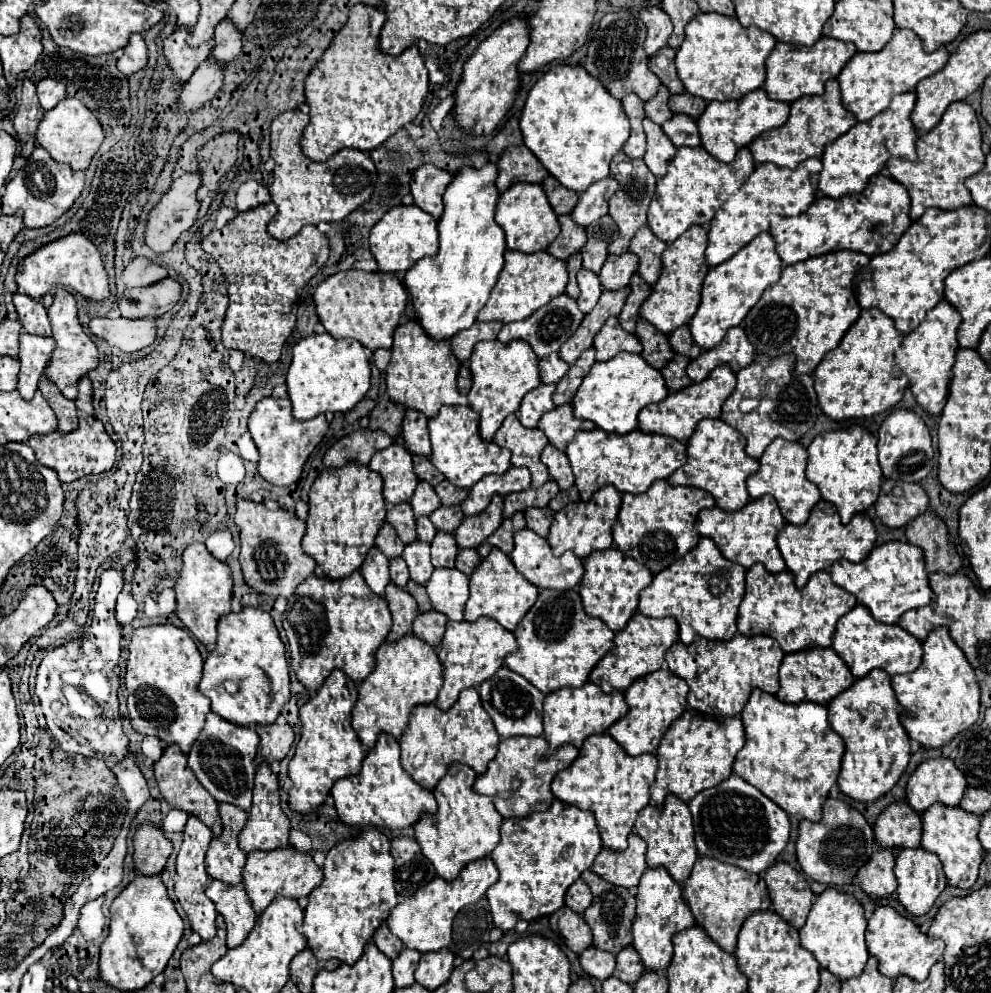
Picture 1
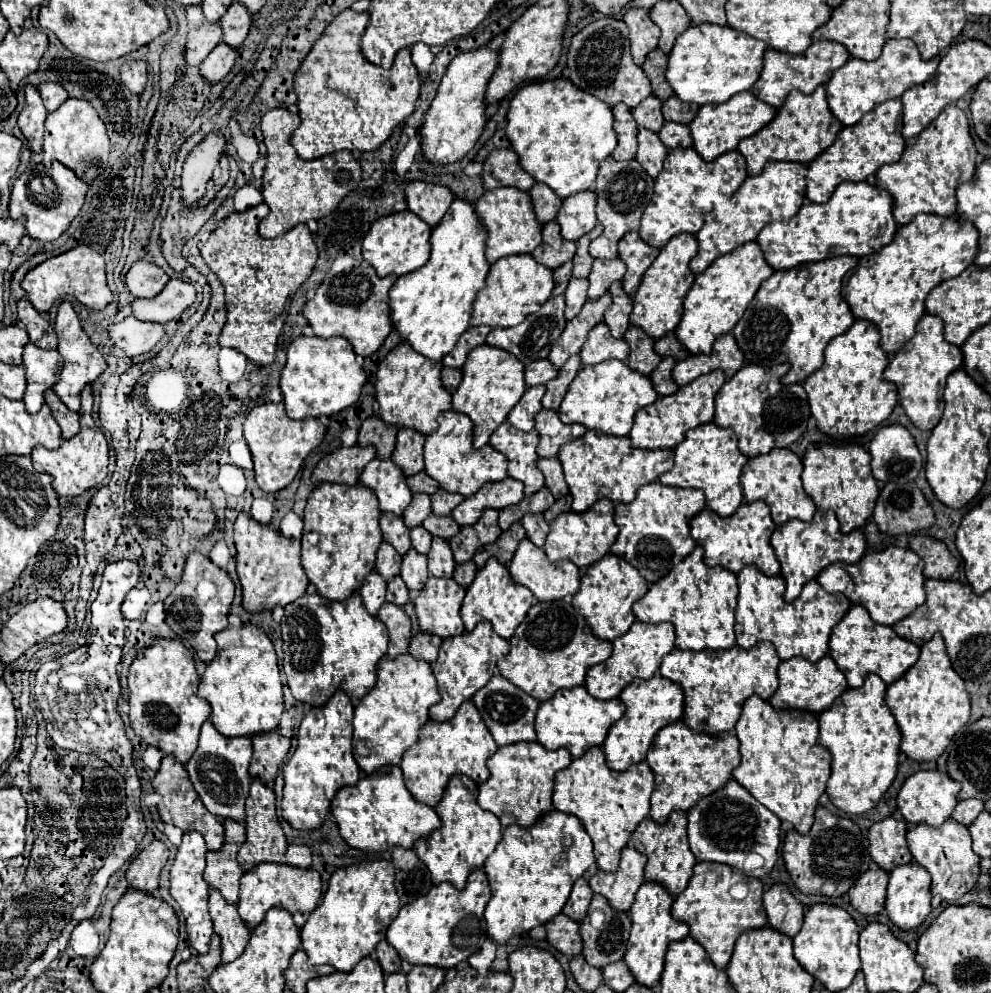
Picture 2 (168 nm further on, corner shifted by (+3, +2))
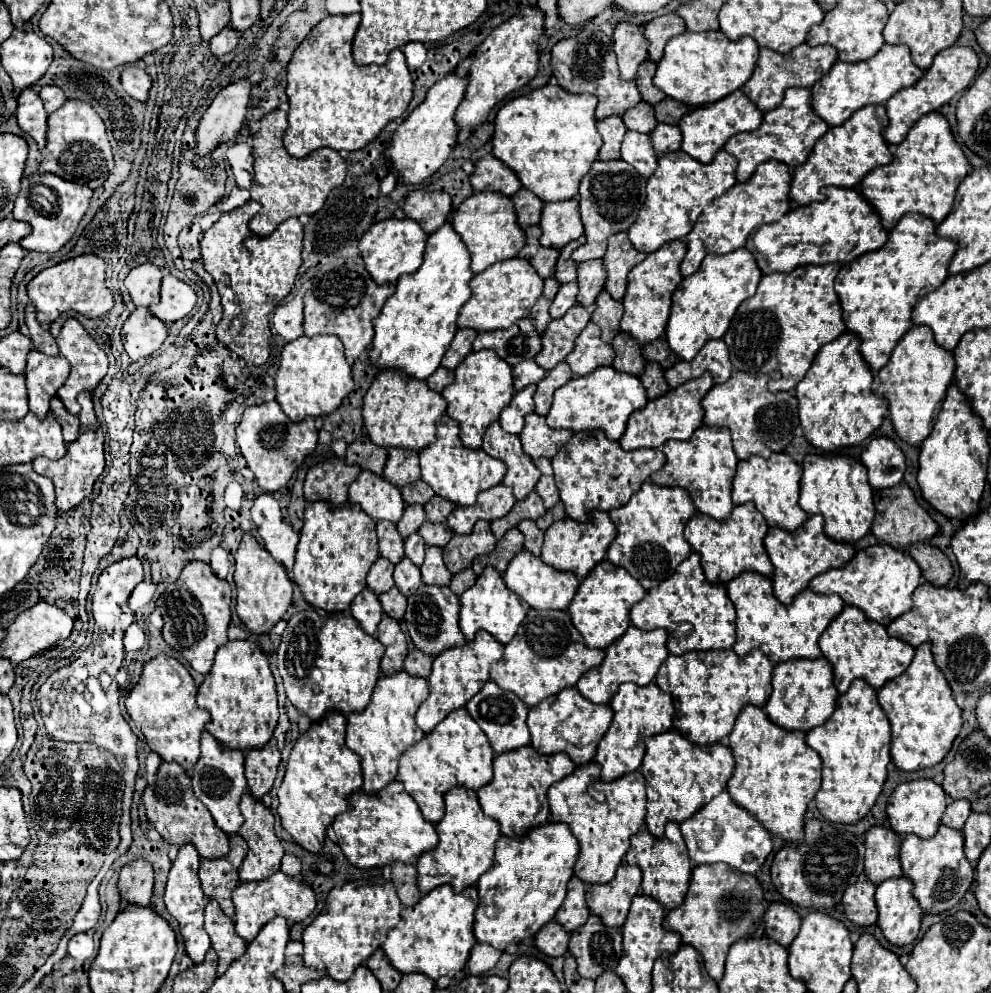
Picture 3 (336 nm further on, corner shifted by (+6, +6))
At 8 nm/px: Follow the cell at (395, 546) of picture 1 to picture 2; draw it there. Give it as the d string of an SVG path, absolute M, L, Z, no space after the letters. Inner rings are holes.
M383 541L377 551L375 569L383 575L385 581L389 581L391 575L399 573L399 567L401 567L401 555L395 551L395 547L391 547L387 541Z

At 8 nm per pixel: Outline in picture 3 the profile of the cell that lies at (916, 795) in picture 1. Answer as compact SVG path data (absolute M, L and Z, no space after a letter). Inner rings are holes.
M918 779L918 781L902 783L896 787L896 791L888 799L886 815L888 815L890 827L894 833L918 835L922 839L928 839L928 837L936 835L938 825L940 825L940 815L944 813L946 805L948 805L948 799L944 795L944 789L938 783L934 783L930 779Z

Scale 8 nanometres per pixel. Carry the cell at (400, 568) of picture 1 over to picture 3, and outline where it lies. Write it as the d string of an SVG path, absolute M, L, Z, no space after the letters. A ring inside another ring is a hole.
M392 587L390 591L386 591L384 595L380 595L380 603L382 603L382 613L402 621L404 611L406 611L406 597L400 595L400 591L396 591L396 587Z

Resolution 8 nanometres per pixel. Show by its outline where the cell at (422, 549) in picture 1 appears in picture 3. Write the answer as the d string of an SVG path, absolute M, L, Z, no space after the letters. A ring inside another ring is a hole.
M404 557L396 567L394 567L394 581L396 587L400 589L402 595L410 597L418 591L420 587L420 569L416 565L412 565L412 561L408 557Z

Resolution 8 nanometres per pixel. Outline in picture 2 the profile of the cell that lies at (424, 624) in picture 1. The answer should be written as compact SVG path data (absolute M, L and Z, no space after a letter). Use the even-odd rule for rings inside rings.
M419 631L411 637L411 643L409 643L409 653L419 657L419 659L425 659L429 663L433 663L437 659L437 651L439 651L439 645L441 645L441 639L431 635L431 633L425 633L425 631Z

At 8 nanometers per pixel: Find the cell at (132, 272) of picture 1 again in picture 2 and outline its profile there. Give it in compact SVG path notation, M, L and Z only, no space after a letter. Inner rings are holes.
M139 259L127 271L125 279L127 279L127 287L133 297L151 299L151 297L155 297L155 293L161 293L161 289L169 281L169 275L155 263L147 263L147 261Z

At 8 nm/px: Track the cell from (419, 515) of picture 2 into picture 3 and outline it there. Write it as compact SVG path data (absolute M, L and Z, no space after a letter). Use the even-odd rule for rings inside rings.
M412 505L412 507L406 507L406 509L404 509L404 515L402 515L402 519L400 519L400 523L398 523L396 527L398 527L398 533L406 539L408 535L416 533L424 521L426 521L424 507Z

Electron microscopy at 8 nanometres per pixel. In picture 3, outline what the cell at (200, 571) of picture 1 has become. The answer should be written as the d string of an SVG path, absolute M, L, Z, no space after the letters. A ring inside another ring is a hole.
M192 561L184 567L178 581L174 581L158 597L156 607L164 619L164 641L178 651L194 671L208 675L218 647L228 643L226 631L230 625L230 585L224 579L218 579L210 565Z

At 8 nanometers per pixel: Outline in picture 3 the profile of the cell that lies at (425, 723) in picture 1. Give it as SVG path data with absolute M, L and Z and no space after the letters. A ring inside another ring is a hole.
M462 707L452 711L420 743L404 751L404 755L400 757L400 769L396 779L402 781L406 793L414 797L424 819L436 825L444 817L444 795L452 787L466 787L478 791L492 781L492 759L494 751L488 743L488 737L484 735L484 731L480 731L480 727L476 727L476 723L472 723L472 717Z

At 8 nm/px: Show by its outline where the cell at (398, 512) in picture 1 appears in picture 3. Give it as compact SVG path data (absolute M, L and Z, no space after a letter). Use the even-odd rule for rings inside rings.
M378 521L376 523L376 533L378 533L380 555L396 565L404 557L404 539L396 531L396 525L388 523L388 521Z

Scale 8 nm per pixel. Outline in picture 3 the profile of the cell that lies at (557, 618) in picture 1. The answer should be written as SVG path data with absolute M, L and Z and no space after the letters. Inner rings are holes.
M528 611L516 637L504 647L500 669L490 671L490 679L500 689L518 695L528 707L534 707L542 699L574 687L576 681L592 667L598 667L602 659L602 649L590 649L584 645L568 611Z

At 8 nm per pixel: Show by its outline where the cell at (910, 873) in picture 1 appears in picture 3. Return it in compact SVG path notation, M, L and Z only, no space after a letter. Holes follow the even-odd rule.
M888 879L876 887L878 927L888 943L896 947L910 945L920 933L920 907L912 899L908 879Z

